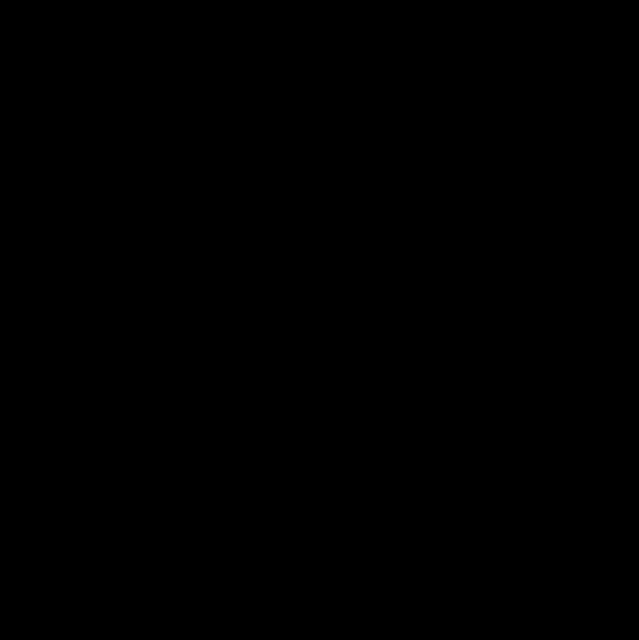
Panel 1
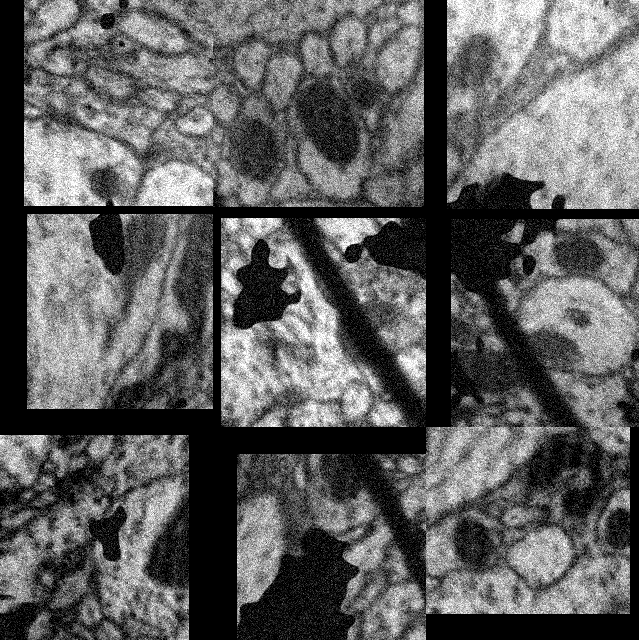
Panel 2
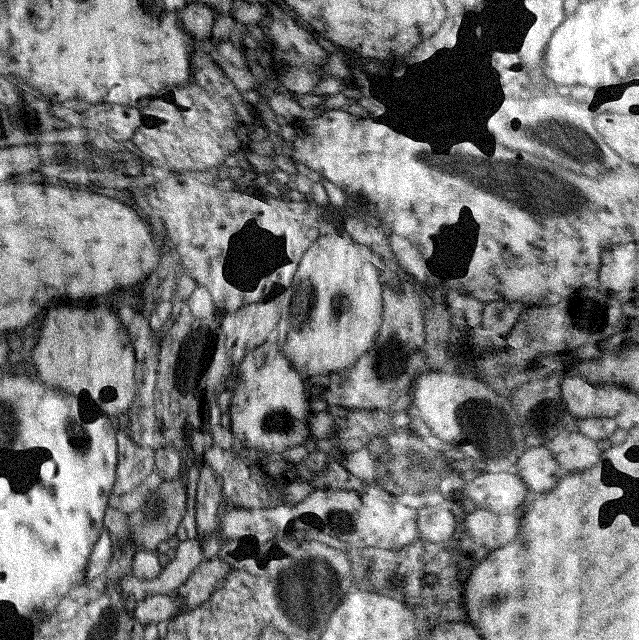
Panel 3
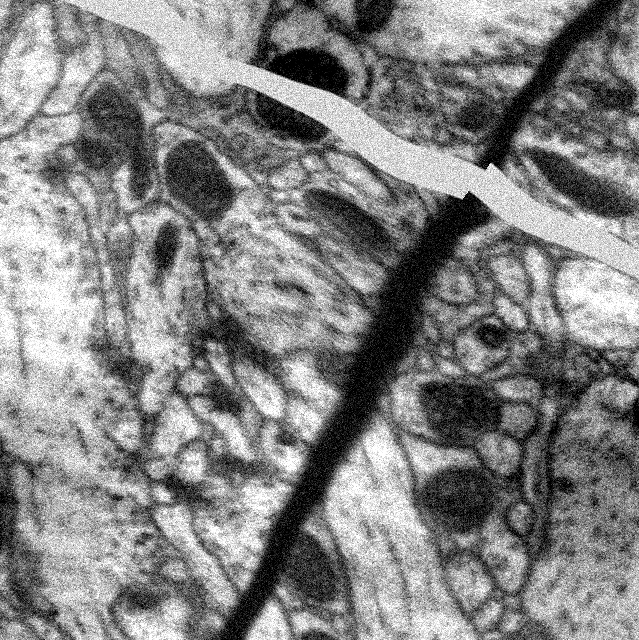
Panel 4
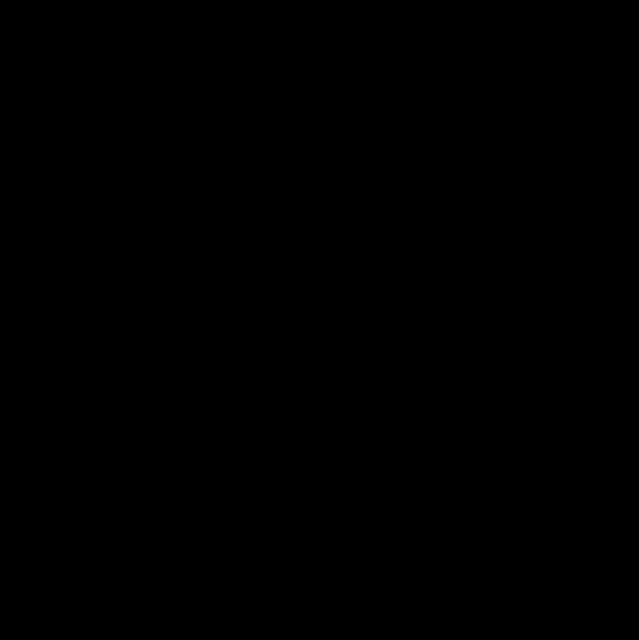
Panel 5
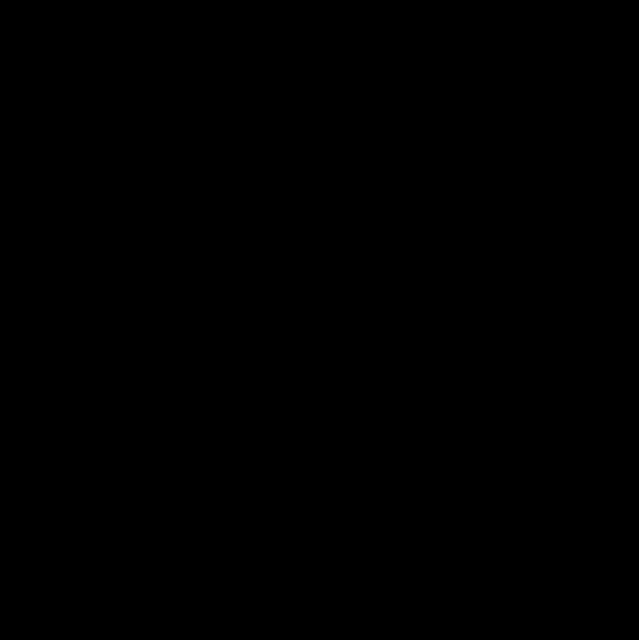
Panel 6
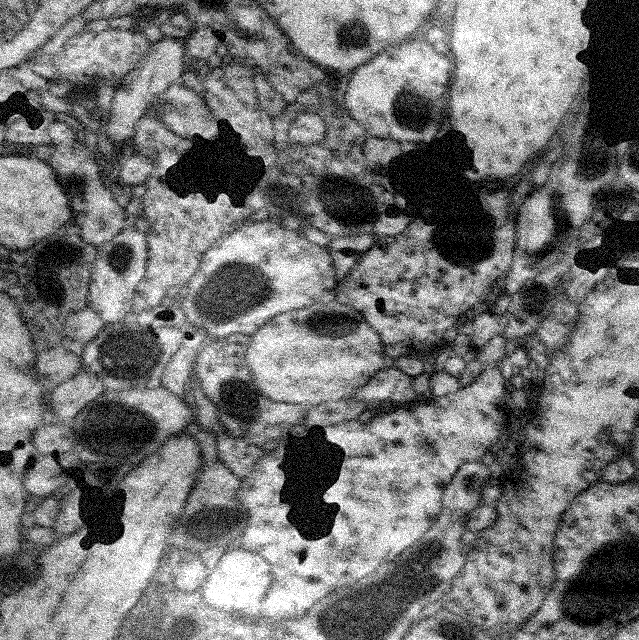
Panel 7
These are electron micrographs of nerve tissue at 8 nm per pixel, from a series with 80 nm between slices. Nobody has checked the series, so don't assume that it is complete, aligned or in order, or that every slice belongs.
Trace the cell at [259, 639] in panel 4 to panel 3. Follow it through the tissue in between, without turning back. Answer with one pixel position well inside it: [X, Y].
[628, 266]

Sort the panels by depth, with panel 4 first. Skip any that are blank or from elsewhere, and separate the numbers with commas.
4, 7, 2, 3

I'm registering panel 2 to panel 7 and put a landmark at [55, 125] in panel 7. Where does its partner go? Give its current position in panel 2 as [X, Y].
[297, 319]

